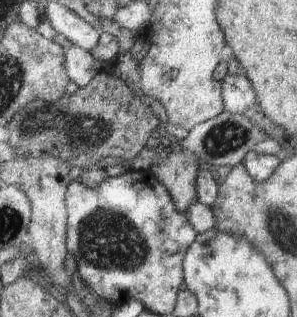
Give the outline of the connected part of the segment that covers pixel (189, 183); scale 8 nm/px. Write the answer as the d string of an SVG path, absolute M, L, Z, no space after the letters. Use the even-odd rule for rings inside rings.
M188 151L169 153L162 162L152 165L150 171L167 188L180 213L186 214L192 203L198 203L197 174L200 162Z

